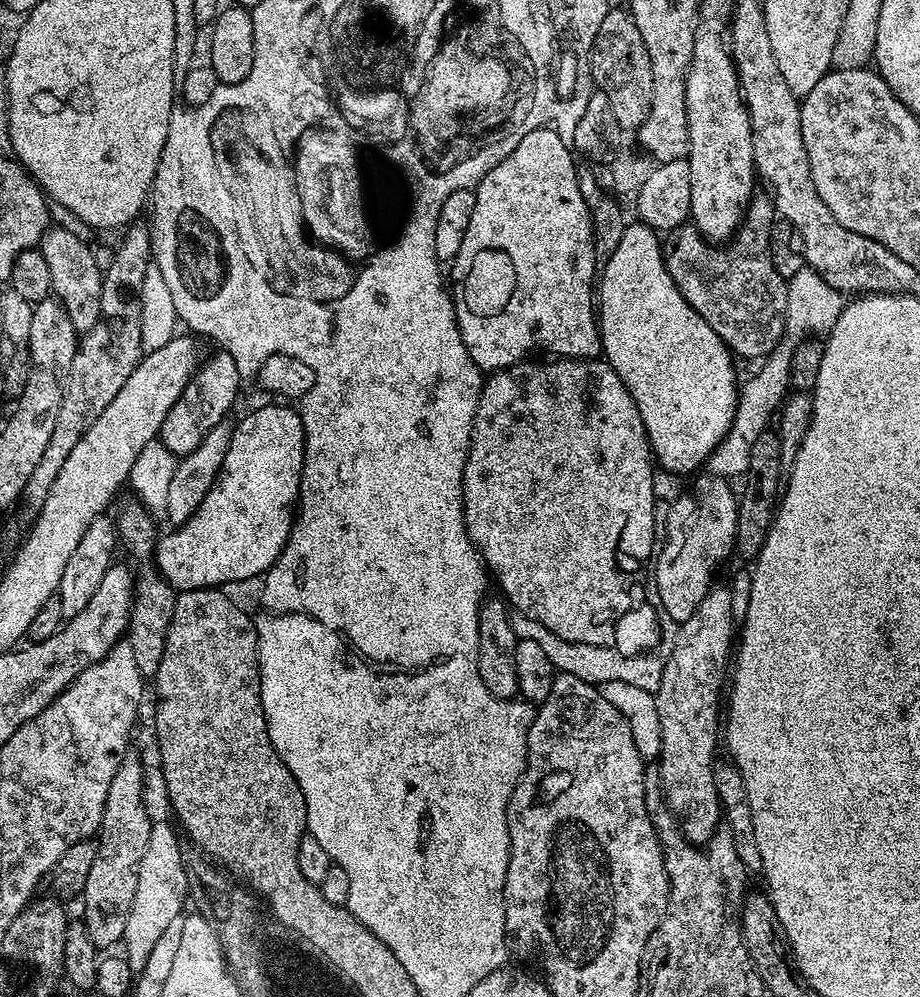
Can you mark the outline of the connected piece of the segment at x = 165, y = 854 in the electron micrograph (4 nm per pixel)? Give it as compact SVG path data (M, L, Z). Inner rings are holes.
M157 819L152 825L150 842L146 854L140 863L138 874L138 890L134 894L134 902L130 906L130 914L126 922L126 959L133 969L140 967L152 956L156 943L168 932L172 923L181 919L184 908L184 895L189 895L188 871L184 865L185 853L180 852L180 840L177 829L171 823ZM176 832L177 836L176 837ZM177 919L177 920L176 920ZM176 920L176 921L175 921Z

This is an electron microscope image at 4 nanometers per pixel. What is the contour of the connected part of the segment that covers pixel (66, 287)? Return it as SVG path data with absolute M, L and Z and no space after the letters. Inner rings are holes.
M57 226L49 227L38 247L46 258L46 266L50 266L51 295L60 301L77 333L89 332L101 318L104 286L102 264L96 261L96 256L87 243L79 241L69 230Z

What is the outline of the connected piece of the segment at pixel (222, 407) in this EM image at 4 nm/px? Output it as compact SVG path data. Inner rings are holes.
M223 350L217 351L217 356L212 356L203 361L193 376L188 389L174 402L170 414L166 414L166 422L162 422L158 439L170 450L173 456L183 458L198 450L202 440L214 426L225 423L228 411L236 404L236 395L240 392L241 365L232 353Z

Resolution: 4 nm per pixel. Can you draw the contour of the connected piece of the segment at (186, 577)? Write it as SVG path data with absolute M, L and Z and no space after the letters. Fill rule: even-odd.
M272 402L276 404L264 404L261 408L253 410L249 416L244 416L232 429L230 446L226 450L226 462L222 462L220 477L206 494L202 506L196 513L182 525L179 525L169 536L161 535L156 545L154 553L154 564L161 577L166 581L169 588L177 593L189 592L195 588L216 588L217 586L228 586L224 584L236 584L239 580L252 580L263 577L269 568L274 566L274 562L282 554L282 550L288 545L288 535L292 532L294 523L294 509L297 507L300 498L300 475L304 465L304 422L299 411L295 407L289 406L284 402Z

